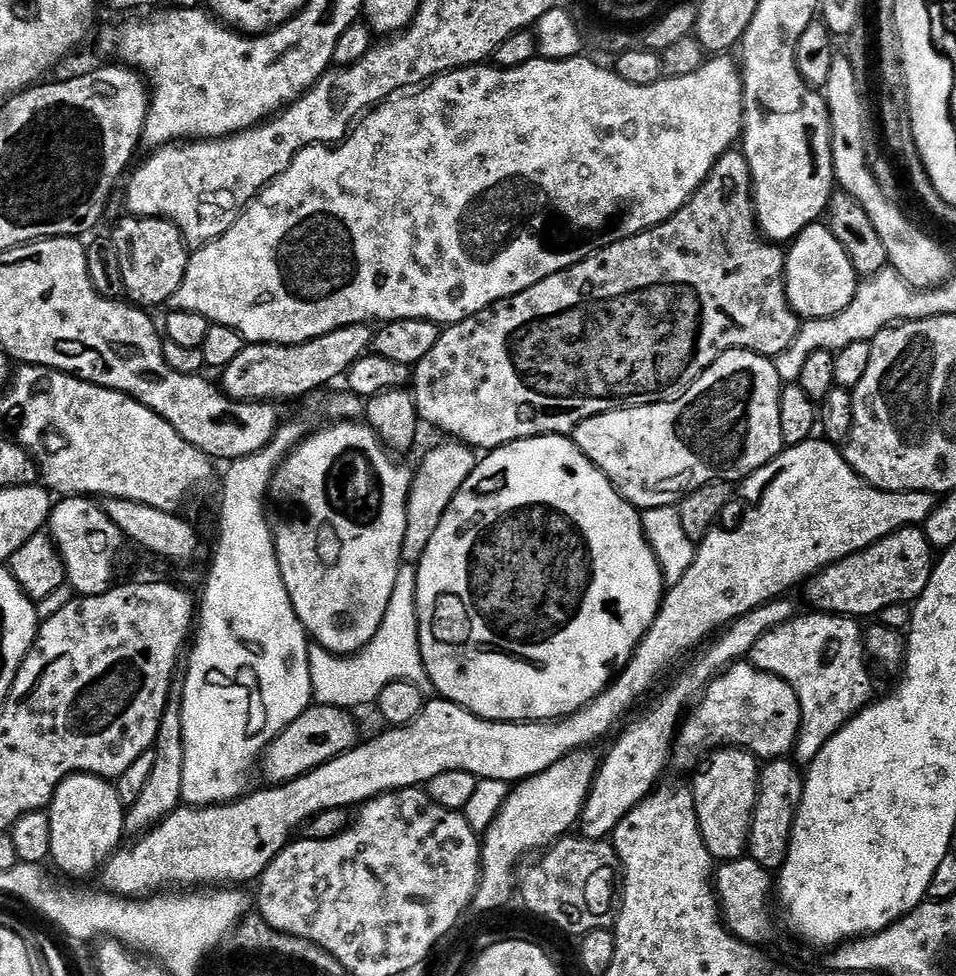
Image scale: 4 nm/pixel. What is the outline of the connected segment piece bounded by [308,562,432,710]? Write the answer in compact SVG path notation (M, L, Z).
M402 562L395 576L386 614L383 615L374 638L367 646L358 653L341 654L328 652L315 642L309 645L308 661L313 703L356 710L360 705L373 705L380 692L394 681L407 680L423 692L432 688L425 663L422 662L417 628L416 592L416 564Z

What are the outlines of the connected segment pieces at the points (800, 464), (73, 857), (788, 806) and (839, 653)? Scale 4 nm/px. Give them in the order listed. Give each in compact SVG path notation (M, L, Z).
M824 438L803 440L801 444L785 447L769 464L747 477L742 487L744 489L741 492L739 489L738 496L744 499L744 517L733 528L713 528L705 540L699 541L690 570L686 570L682 582L671 585L665 591L658 614L632 653L632 659L620 669L612 683L582 710L559 720L509 722L483 720L449 700L429 699L411 724L389 727L388 732L373 740L357 743L349 752L343 752L305 776L285 784L264 786L261 792L249 791L226 804L177 808L155 828L143 833L132 852L117 851L103 865L103 887L117 897L148 898L165 890L192 890L197 886L244 886L247 880L259 881L260 875L297 835L301 825L319 812L335 808L348 810L351 804L363 805L364 801L381 796L383 792L426 786L438 774L446 774L446 770L466 770L480 780L505 782L519 782L537 776L554 762L572 752L587 749L595 740L602 739L635 706L636 700L642 699L651 690L652 683L683 652L690 651L695 644L703 645L733 620L742 618L742 614L750 614L750 610L791 593L788 591L795 584L803 585L843 556L860 552L900 528L923 525L924 519L938 503L931 492L887 492L868 484L848 465L843 451Z
M73 774L68 776L56 788L52 796L50 811L50 850L51 863L56 863L68 876L88 876L99 869L121 847L120 839L126 836L124 831L124 813L126 808L119 801L115 783L105 777L91 774Z
M786 758L767 761L761 767L755 812L752 815L751 832L748 835L747 855L749 859L758 862L771 872L782 868L788 856L793 822L804 793L803 777L801 769Z
M819 610L811 614L813 616L798 614L794 619L787 620L774 630L762 634L762 638L754 642L750 653L750 663L755 668L763 668L771 676L782 678L794 690L794 694L798 694L800 733L796 739L794 760L800 766L811 764L812 759L822 750L822 746L826 746L828 739L853 716L867 708L873 699L872 680L868 677L869 665L865 660L864 634L861 625L856 625L859 623L851 616L838 616Z

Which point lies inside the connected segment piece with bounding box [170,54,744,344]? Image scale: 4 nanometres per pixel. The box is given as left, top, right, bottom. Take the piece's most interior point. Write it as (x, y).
(435, 206)

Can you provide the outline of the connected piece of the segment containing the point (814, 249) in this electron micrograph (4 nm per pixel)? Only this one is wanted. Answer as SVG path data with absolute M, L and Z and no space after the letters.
M824 222L812 224L791 241L784 261L784 281L790 306L804 322L830 319L846 310L858 285L856 271L846 250L842 250L842 242L834 238L834 234Z

